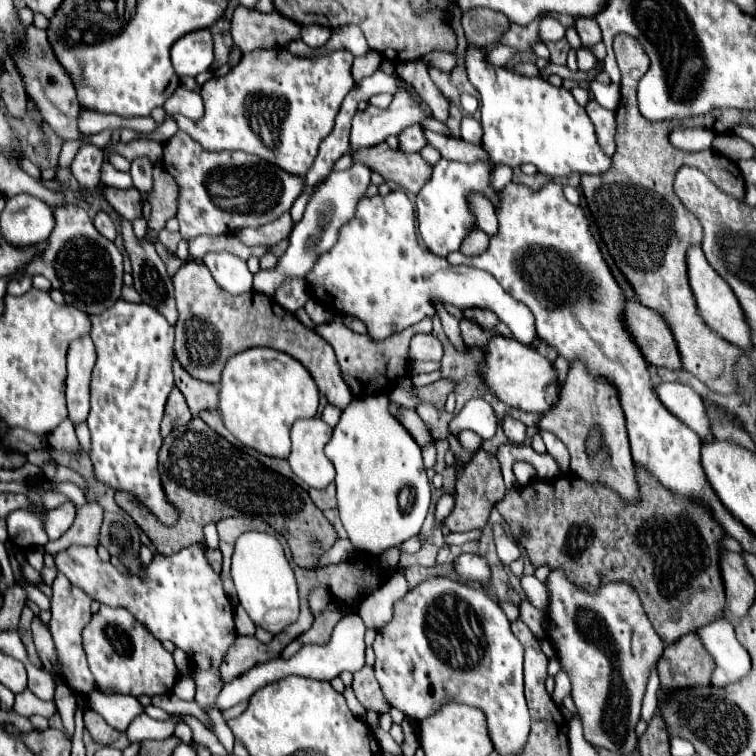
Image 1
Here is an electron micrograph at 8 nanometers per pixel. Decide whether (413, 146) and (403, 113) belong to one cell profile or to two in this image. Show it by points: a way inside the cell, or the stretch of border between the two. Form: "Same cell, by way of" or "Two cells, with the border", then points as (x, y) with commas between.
Two cells, with the border (397, 136), (400, 132), (403, 132), (403, 129), (407, 129), (407, 127), (422, 126)

